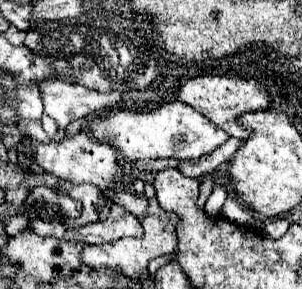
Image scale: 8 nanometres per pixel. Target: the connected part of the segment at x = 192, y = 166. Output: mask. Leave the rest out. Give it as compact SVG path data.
M229 139L225 145L221 145L221 149L215 149L213 153L207 153L207 155L203 155L199 159L193 159L193 161L183 161L179 169L181 169L181 173L185 173L189 177L209 175L221 163L229 161L237 153L239 147L241 147L241 141L239 139Z

